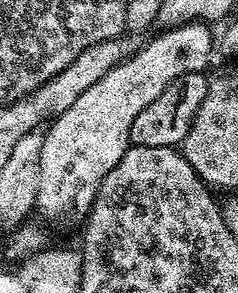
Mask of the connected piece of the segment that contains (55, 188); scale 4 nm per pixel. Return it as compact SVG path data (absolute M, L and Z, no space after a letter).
M199 20L186 22L183 26L171 26L163 29L147 46L139 45L134 53L121 62L108 76L100 76L92 88L87 88L63 114L57 115L49 123L50 131L42 134L42 151L40 152L40 192L38 193L37 213L43 214L50 222L56 225L72 225L73 222L81 223L89 214L92 204L98 195L100 184L104 176L116 164L120 164L120 156L124 156L130 147L130 129L132 120L172 84L185 74L201 74L210 62L210 53L216 50L216 38L210 35L211 27Z

